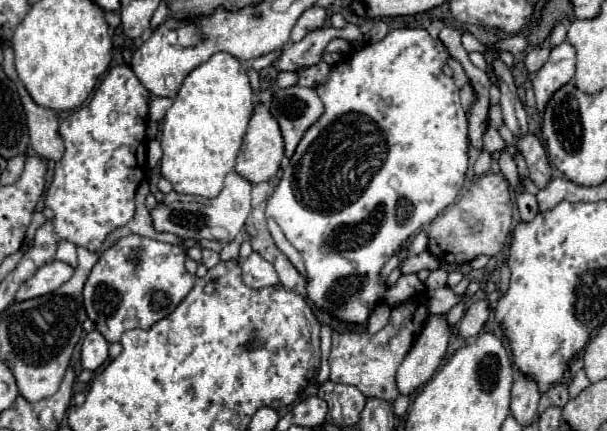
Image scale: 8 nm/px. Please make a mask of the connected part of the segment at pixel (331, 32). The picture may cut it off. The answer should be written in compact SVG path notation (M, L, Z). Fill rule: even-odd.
M347 24L347 28L343 28L343 30L331 28L331 26L313 30L301 42L283 46L283 54L279 56L279 60L275 60L273 66L277 70L291 70L291 72L297 72L297 70L303 70L303 68L311 68L317 62L321 62L325 46L333 38L345 38L349 42L355 42L355 40L363 40L363 34L353 24Z

